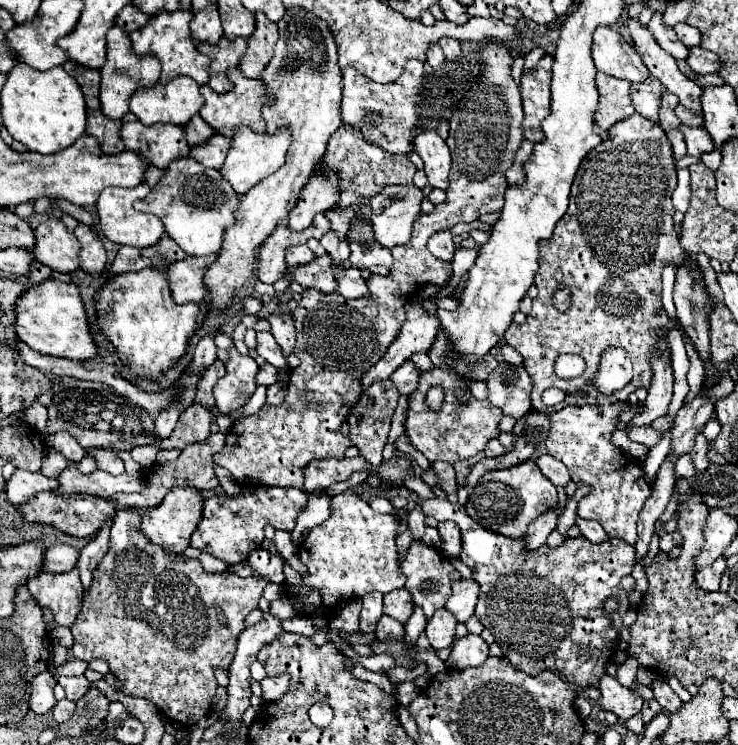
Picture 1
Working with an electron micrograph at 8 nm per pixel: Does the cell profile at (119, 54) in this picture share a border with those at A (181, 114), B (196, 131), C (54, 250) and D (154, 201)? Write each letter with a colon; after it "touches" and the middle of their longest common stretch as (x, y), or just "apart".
A: touches (137, 91)
B: apart
C: apart
D: apart

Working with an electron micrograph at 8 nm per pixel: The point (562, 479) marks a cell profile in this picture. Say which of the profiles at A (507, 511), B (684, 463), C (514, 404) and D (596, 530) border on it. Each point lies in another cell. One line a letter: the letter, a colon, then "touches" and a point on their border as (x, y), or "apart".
A: touches (543, 475)
B: apart
C: apart
D: apart

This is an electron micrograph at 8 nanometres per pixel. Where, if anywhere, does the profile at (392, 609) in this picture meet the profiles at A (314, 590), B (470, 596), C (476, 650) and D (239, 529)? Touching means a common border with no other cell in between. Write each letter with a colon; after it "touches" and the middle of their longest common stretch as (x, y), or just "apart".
A: touches (393, 589)
B: apart
C: apart
D: apart

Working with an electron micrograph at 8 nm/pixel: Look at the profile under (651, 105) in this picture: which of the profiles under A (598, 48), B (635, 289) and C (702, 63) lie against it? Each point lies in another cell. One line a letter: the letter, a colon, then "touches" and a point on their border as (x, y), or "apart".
A: touches (643, 81)
B: touches (645, 117)
C: apart

